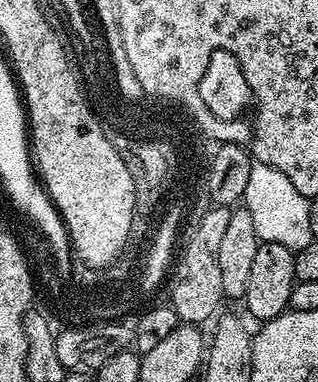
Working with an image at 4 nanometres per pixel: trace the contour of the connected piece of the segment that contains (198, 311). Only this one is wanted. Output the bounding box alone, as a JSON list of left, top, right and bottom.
[167,206,232,324]

